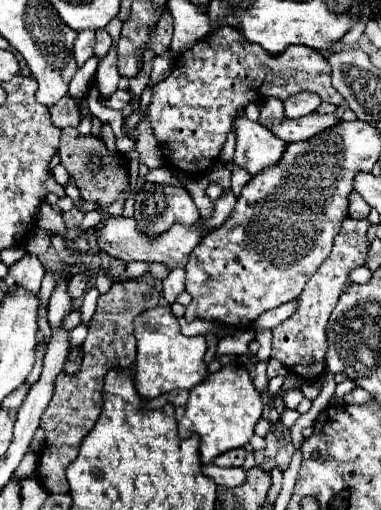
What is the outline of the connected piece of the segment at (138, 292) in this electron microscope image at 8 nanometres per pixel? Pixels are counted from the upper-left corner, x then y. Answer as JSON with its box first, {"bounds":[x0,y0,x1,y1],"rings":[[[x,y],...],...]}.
{"bounds":[37,281,159,493],"rings":[[[125,281],[115,283],[109,293],[101,295],[97,301],[97,311],[91,319],[91,327],[85,339],[83,365],[77,375],[59,375],[55,383],[55,393],[41,417],[41,427],[45,429],[45,445],[39,455],[37,477],[49,493],[69,493],[69,483],[65,479],[65,469],[75,461],[81,441],[95,427],[101,409],[103,409],[103,379],[111,369],[131,369],[135,363],[135,335],[133,319],[145,309],[155,307],[159,301],[157,289],[143,281]]]}

